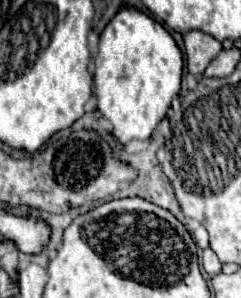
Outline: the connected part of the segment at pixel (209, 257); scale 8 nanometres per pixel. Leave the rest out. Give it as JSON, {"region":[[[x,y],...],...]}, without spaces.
{"region":[[[206,248],[206,250],[204,250],[204,260],[202,260],[202,266],[204,266],[204,270],[206,270],[210,276],[216,276],[216,274],[222,270],[222,264],[218,262],[216,254],[214,254],[210,248]]]}

